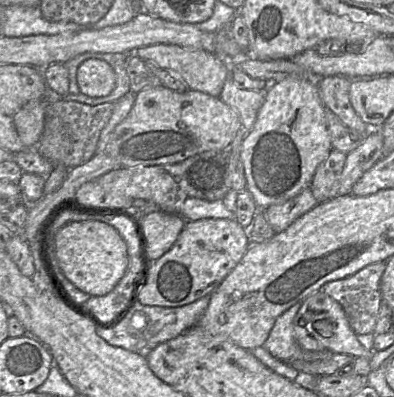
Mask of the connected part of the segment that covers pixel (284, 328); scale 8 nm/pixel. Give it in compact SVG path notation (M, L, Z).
M298 301L275 321L263 346L273 357L291 363L293 361L315 361L330 357L331 351L308 351L296 341L293 333L293 320L303 301Z

